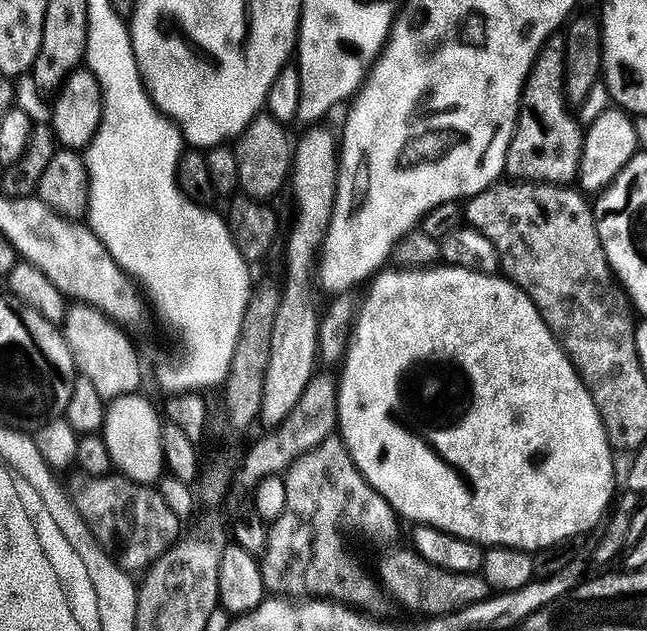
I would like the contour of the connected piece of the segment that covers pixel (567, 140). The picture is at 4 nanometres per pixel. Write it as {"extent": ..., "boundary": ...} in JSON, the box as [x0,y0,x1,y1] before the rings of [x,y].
{"extent":[506,34,586,186],"boundary":[[[557,34],[551,36],[550,39],[545,42],[544,49],[540,52],[539,56],[536,57],[532,72],[528,75],[528,80],[524,84],[524,92],[520,96],[520,113],[516,119],[516,132],[512,135],[512,145],[508,151],[508,157],[506,158],[506,172],[513,181],[516,182],[527,182],[529,184],[554,184],[557,186],[568,186],[573,183],[580,175],[580,163],[583,160],[584,154],[584,138],[586,135],[585,129],[580,128],[580,124],[571,116],[570,105],[568,97],[564,95],[564,79],[566,78],[566,40],[563,35]]]}

